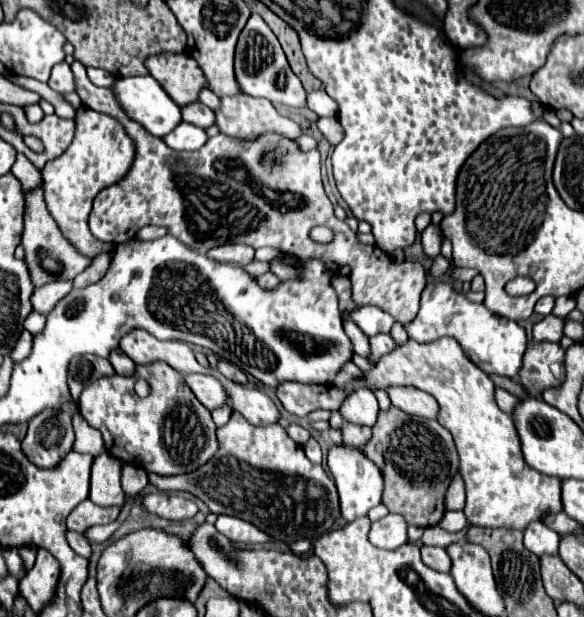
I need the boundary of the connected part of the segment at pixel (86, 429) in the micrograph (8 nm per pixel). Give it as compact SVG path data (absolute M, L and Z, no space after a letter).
M74 414L72 416L72 426L74 426L74 446L72 450L74 452L80 452L80 454L92 454L92 456L98 456L104 452L104 442L100 438L100 432L92 426L88 426L84 422L84 418L80 418L80 414Z

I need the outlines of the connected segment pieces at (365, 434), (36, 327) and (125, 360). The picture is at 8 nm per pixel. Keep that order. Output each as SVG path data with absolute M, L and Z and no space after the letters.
M344 424L342 432L344 432L344 444L356 446L356 448L364 448L368 444L368 440L372 438L372 428L368 428L368 426Z
M32 312L26 322L24 322L24 328L30 332L30 334L40 334L40 330L44 330L44 324L46 324L46 318L40 314L40 312Z
M120 348L112 350L112 354L110 354L108 360L112 362L112 366L114 366L114 370L116 370L118 374L122 374L122 376L132 376L132 374L134 374L136 364L134 364Z

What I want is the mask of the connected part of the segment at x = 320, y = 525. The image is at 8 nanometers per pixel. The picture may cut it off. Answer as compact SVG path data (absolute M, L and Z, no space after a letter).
M240 412L216 430L218 452L192 474L158 476L148 474L150 484L162 492L190 492L200 498L210 512L238 516L264 530L278 542L316 540L330 532L340 518L340 500L334 482L322 466L312 464L302 446L288 438L280 424L252 426Z

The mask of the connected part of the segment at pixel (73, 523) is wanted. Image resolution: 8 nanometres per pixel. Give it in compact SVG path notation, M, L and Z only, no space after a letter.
M84 500L80 506L76 506L76 510L72 510L72 514L66 518L66 526L70 530L76 532L84 532L88 526L94 524L110 524L116 522L120 516L120 506L98 506L92 500Z

